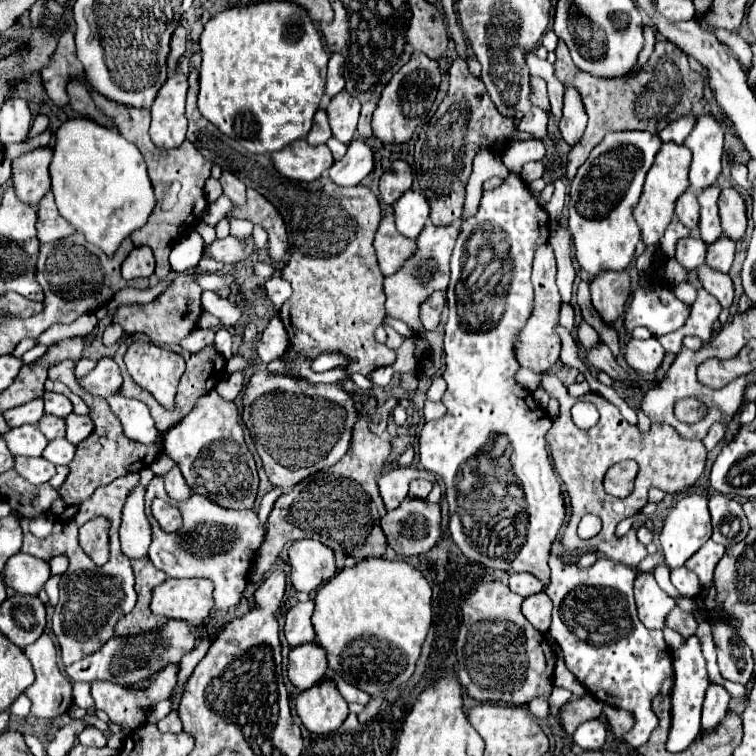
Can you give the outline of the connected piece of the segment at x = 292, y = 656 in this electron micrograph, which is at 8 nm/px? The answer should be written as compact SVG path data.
M303 643L291 647L289 653L289 681L297 689L307 689L323 679L327 671L327 657L321 645Z

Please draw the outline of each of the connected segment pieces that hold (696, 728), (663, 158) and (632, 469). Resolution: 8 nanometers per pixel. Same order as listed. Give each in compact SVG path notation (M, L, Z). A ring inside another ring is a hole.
M695 635L689 637L683 647L673 651L673 667L675 667L675 681L673 681L673 691L671 691L671 729L669 729L665 747L671 753L681 753L701 733L701 705L705 699L705 691L709 687L705 657L701 653L699 639Z
M663 143L661 149L659 149L659 153L655 155L653 167L647 173L643 195L641 195L639 203L637 203L637 207L633 209L633 217L635 217L635 221L637 221L639 229L641 229L645 245L659 243L659 239L663 237L667 225L673 219L675 201L687 189L689 189L689 149L685 145Z
M617 463L605 475L605 491L613 497L627 497L633 491L633 483L637 477L637 463Z

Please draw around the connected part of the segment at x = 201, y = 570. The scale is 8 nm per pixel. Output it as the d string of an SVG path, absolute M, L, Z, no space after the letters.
M153 477L149 489L145 493L145 512L151 523L151 545L149 559L169 577L205 577L215 581L215 607L231 609L239 605L241 593L247 585L247 573L251 565L251 557L261 547L265 531L259 527L257 513L253 509L247 511L231 511L221 509L219 505L207 501L207 509L203 513L181 513L183 515L183 531L165 533L151 514L151 501L155 497L165 499L167 503L175 503L163 489L163 479Z

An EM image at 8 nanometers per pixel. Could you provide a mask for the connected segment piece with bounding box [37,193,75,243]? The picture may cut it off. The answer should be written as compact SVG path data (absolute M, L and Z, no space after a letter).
M47 193L41 203L39 203L39 211L37 211L39 219L37 219L37 237L41 243L49 243L49 241L57 241L57 239L65 238L72 235L75 229L69 225L57 211L53 193Z

